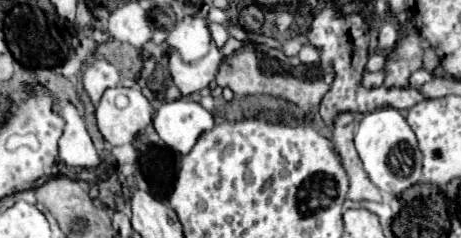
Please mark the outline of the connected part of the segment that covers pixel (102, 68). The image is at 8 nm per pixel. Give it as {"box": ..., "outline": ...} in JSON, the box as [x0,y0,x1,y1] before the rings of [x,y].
{"box":[83,59,121,105],"outline":[[[95,59],[87,63],[83,69],[83,87],[93,105],[99,105],[99,99],[105,93],[105,89],[117,87],[119,83],[121,83],[119,71],[105,59]]]}

